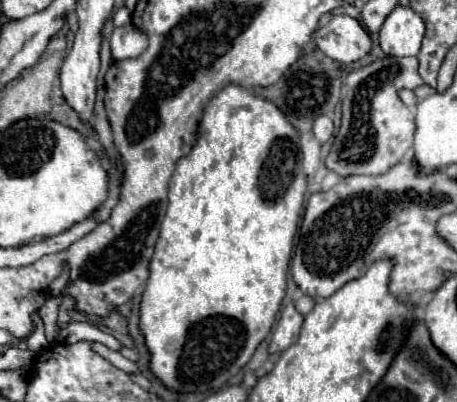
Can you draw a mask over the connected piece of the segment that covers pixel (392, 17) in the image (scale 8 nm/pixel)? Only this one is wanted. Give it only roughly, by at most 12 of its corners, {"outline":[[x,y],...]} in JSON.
{"outline":[[396,5],[380,29],[386,55],[420,51],[422,19]]}

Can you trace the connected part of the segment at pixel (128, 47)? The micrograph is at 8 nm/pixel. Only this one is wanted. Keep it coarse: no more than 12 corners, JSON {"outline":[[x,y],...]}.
{"outline":[[134,25],[116,27],[110,37],[114,59],[134,59],[148,35]]}

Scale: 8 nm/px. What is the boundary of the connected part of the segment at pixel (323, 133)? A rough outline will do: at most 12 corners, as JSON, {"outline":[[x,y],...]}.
{"outline":[[326,115],[314,119],[314,137],[324,143],[332,137],[334,125]]}

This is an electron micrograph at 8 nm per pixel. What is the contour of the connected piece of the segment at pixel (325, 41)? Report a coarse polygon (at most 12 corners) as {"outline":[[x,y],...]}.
{"outline":[[330,15],[314,31],[320,51],[340,63],[370,53],[360,21]]}

